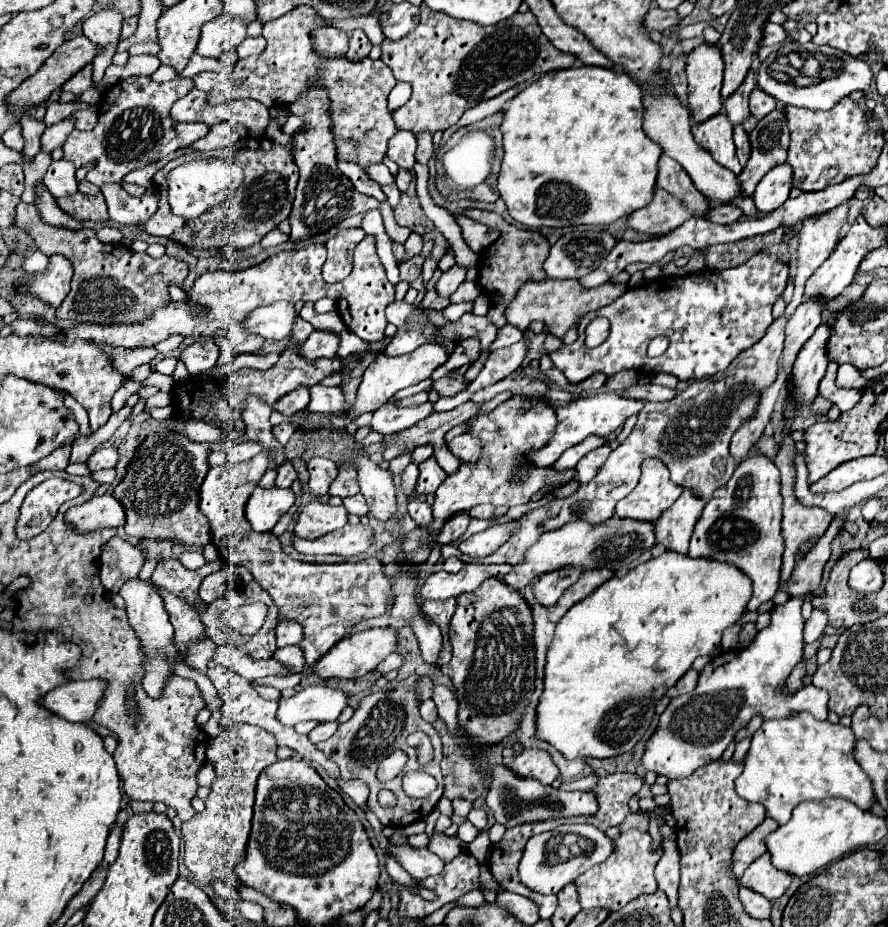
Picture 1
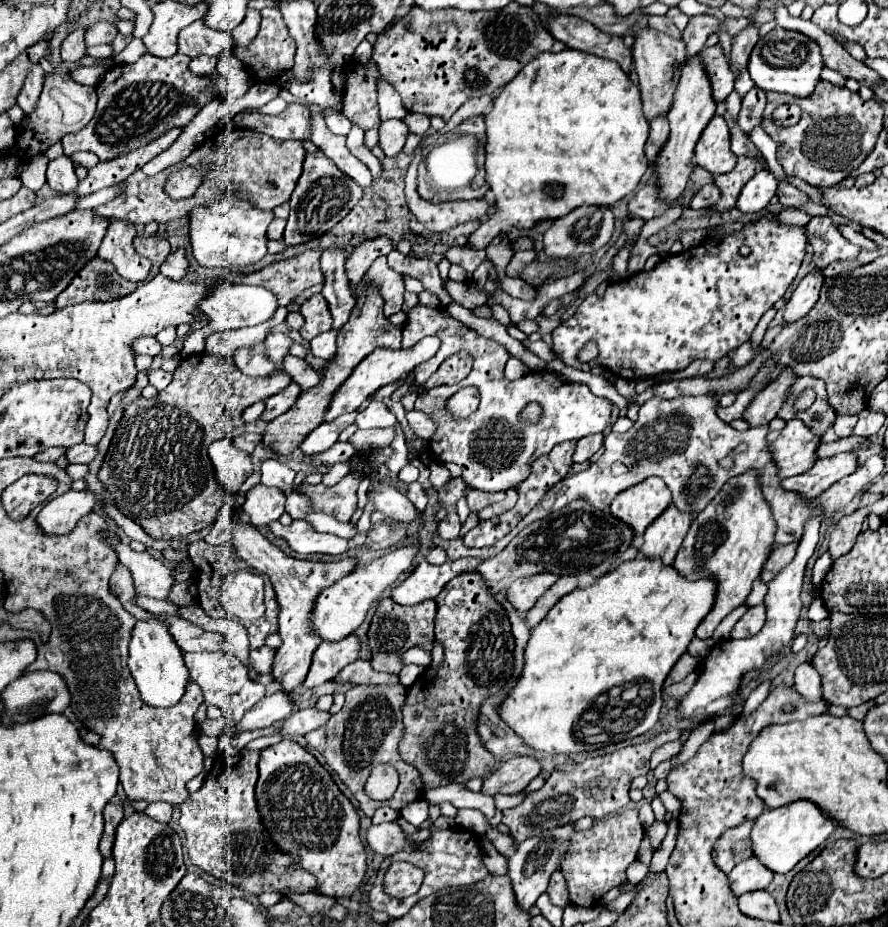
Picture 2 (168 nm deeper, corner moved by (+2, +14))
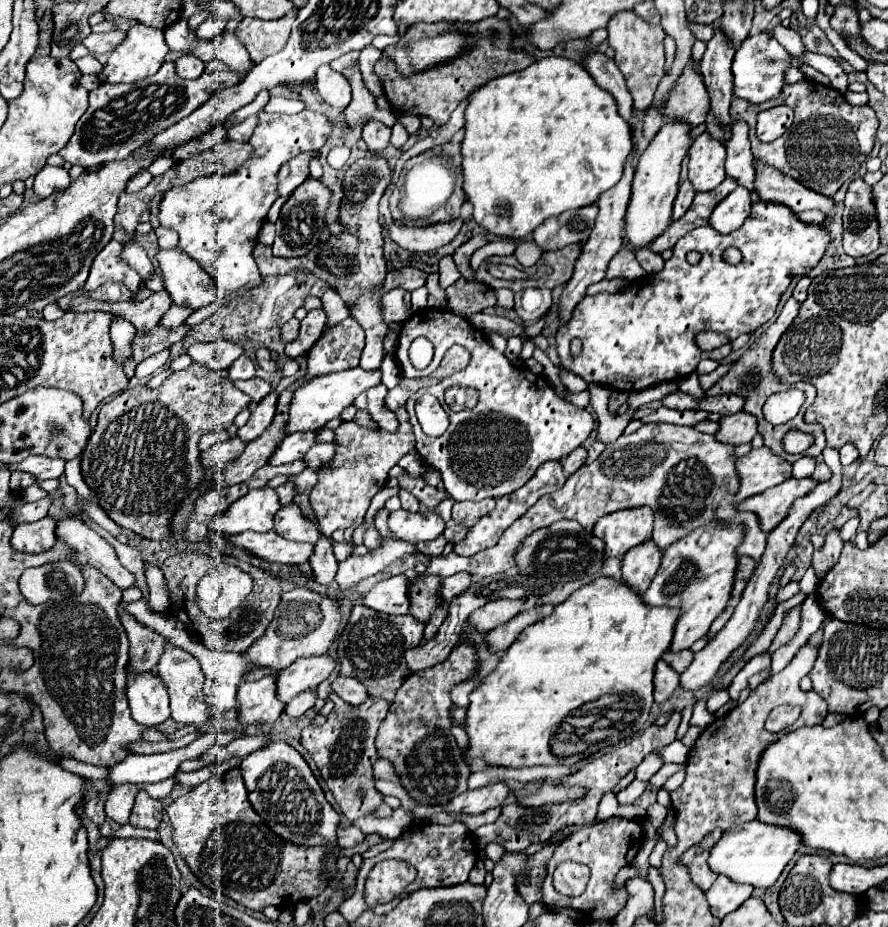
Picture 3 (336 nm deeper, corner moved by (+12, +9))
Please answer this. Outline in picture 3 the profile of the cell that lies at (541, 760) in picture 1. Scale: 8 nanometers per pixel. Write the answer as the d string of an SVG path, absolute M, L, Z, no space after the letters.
M494 783L476 791L466 791L464 795L458 795L448 805L444 805L446 813L466 813L466 815L478 815L492 807L498 807L508 797L510 789L506 783Z

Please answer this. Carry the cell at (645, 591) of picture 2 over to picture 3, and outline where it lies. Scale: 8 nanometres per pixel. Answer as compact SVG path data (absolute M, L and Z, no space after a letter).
M600 577L574 595L570 595L562 605L554 607L552 615L526 627L520 637L506 649L500 657L498 667L480 683L478 689L470 693L470 705L466 709L464 729L468 733L468 749L464 753L466 763L474 759L484 759L486 765L498 767L528 767L528 765L574 765L608 743L606 739L596 739L594 727L596 719L576 719L570 717L570 711L600 699L602 695L614 693L632 693L642 701L640 715L632 721L632 731L646 727L648 711L652 705L652 677L654 665L662 653L670 647L672 631L678 619L678 611L670 607L648 607L642 603L626 583L614 581L610 577Z

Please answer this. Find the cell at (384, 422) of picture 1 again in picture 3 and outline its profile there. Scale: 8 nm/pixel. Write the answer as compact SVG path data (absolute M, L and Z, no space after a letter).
M308 431L308 433L292 433L292 435L284 437L276 445L276 449L270 455L268 463L270 465L282 465L282 463L292 463L292 461L302 459L304 451L314 445L314 437L316 437L316 433L312 433L312 431Z

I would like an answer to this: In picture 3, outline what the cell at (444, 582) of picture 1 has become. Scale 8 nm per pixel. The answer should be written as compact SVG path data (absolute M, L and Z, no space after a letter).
M398 575L376 583L370 593L362 599L362 605L388 615L406 615L408 603L408 577Z

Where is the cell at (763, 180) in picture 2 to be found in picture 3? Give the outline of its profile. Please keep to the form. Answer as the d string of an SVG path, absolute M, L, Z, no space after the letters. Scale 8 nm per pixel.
M736 187L726 199L722 199L710 215L710 227L720 235L728 235L736 231L746 217L750 215L750 191L744 187Z

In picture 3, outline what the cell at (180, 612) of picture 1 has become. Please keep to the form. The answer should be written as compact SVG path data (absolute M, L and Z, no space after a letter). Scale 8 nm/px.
M70 515L66 521L58 521L56 537L72 549L78 563L98 569L120 589L134 587L134 577L124 567L120 567L112 545L106 543L106 539L102 539L96 531L92 531L80 517Z

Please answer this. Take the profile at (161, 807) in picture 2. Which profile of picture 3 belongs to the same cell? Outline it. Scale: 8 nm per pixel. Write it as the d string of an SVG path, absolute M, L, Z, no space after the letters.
M130 823L128 825L122 825L120 829L116 829L114 833L110 833L112 839L150 839L150 841L160 841L158 833L156 831L144 831L144 829L136 829L132 827Z

